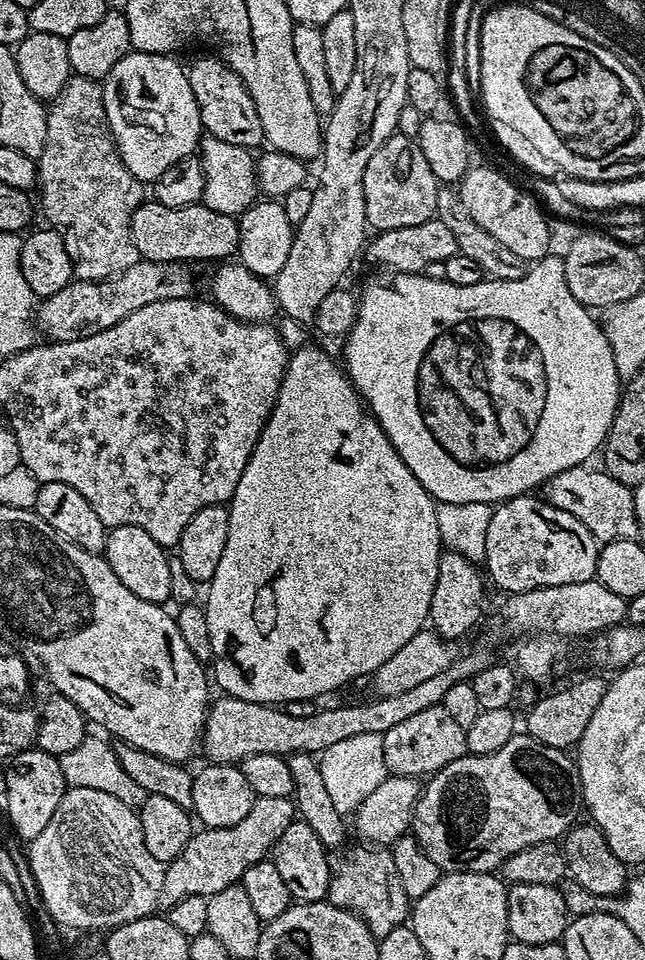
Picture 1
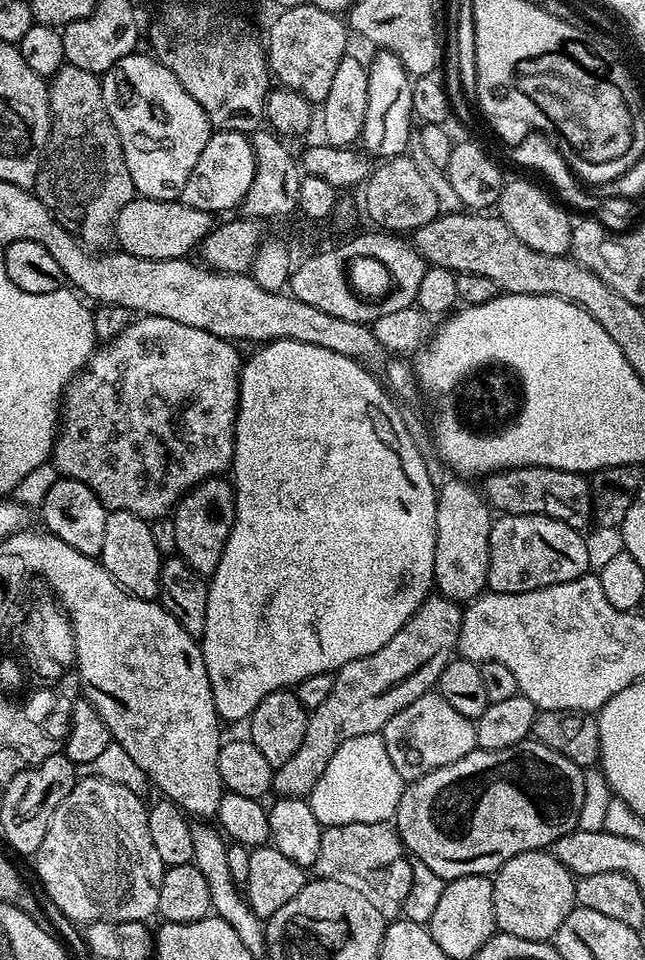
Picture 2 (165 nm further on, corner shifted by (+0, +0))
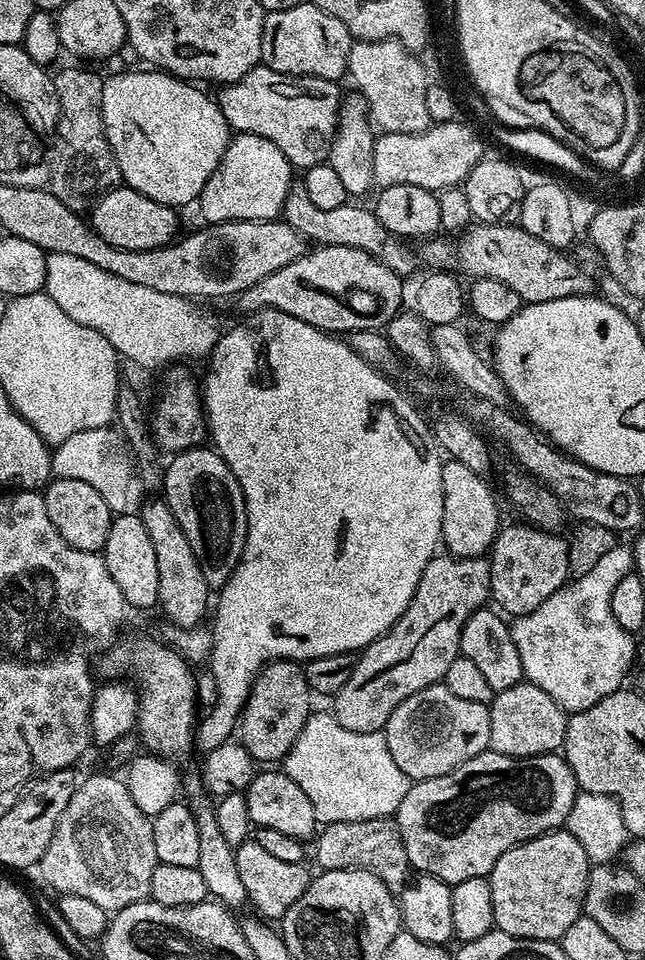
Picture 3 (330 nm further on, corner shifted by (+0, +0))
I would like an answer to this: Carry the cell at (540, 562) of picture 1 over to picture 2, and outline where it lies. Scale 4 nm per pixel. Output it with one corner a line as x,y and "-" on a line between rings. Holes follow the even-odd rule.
497,515
490,530
488,588
494,592
529,592
585,575
588,544
577,529
549,516

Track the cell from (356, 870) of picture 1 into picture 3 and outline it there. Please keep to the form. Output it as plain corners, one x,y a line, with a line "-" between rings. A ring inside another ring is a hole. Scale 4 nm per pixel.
395,819
363,820
362,822
334,822
325,824
319,829
315,837
317,869
329,872
330,870
342,870
343,868
361,868
372,872
387,888
400,890
409,883
410,865
406,858
406,846
402,846
402,834
398,830

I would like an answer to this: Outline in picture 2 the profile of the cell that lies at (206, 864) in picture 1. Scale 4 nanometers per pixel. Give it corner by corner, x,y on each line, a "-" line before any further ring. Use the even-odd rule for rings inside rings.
439,594
429,595
411,616
404,628
374,654
354,658
334,673
334,690
322,706
311,709
306,722
306,734
302,734
302,746
294,755
282,762
272,774
272,792
277,797
299,796
306,798
314,790
318,778
322,778
334,750
350,738
366,734
378,734
398,711
414,699
424,696
436,687
436,679
442,674
448,661
453,659
458,646
460,623
464,617
461,605

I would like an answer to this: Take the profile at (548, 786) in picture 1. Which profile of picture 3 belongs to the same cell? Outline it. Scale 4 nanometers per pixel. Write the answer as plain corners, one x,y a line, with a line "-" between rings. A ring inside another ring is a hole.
489,750
478,754
474,758
470,758
470,762
462,762
462,766
450,770
450,774
442,774
438,778
430,778
429,780
415,781
409,787
406,798
402,798
394,819
398,830
402,834
402,846
406,846
406,858
409,865
417,873
433,876
442,882
454,885
458,882
466,882
466,878
487,877
494,870
498,858
502,858
502,854
506,854
506,850
510,850
527,840
538,838
547,832
563,829
567,822
567,816
570,814
571,806
574,805
577,793
576,779
563,755
547,752
541,756
507,756
506,754
498,754

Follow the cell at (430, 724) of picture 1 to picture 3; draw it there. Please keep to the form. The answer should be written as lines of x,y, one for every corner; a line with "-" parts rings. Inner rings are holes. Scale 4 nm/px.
443,682
431,684
426,690
418,690
401,702
385,722
383,733
394,762
398,762
398,770
402,770
409,781
438,778
442,774
450,774
450,770
462,766
462,762
470,762
470,758
489,751
490,707
482,702
470,702
450,694

